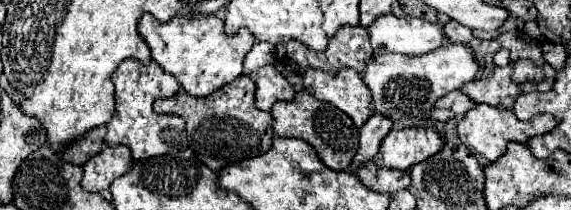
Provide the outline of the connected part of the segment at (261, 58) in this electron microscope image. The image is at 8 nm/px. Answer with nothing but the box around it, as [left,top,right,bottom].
[244,41,276,73]

